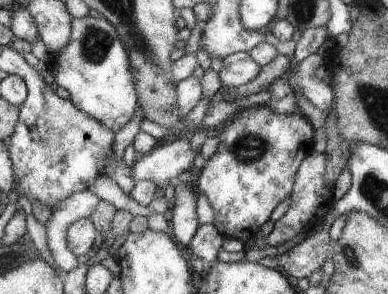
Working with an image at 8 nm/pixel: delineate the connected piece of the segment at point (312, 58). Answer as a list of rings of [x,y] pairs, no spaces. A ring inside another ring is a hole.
[[[317,53],[309,54],[299,62],[295,68],[290,68],[281,76],[283,82],[291,88],[293,92],[299,92],[308,101],[315,106],[315,108],[322,109],[323,114],[327,115],[330,110],[333,110],[333,94],[331,86],[326,78],[320,80],[315,76],[315,68],[322,64],[323,58]]]

